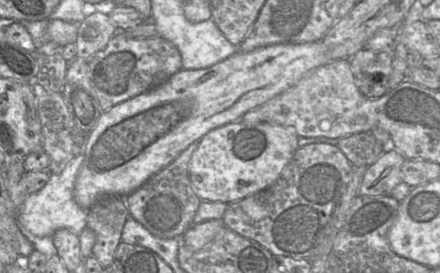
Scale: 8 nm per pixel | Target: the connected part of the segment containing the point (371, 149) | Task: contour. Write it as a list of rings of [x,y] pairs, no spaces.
[[[361,132],[338,139],[337,147],[354,166],[369,167],[384,153],[384,148],[370,132]]]

